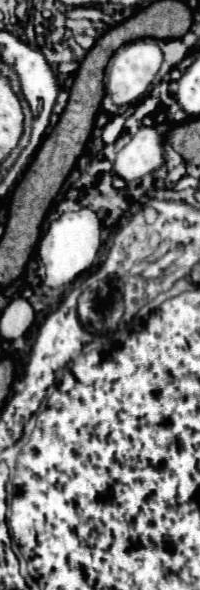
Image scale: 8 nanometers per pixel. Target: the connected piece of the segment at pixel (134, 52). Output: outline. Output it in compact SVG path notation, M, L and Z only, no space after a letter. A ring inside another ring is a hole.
M132 41L122 45L110 59L105 70L105 91L112 95L112 101L116 105L130 105L132 101L138 101L154 81L156 73L162 65L162 51L154 41Z

